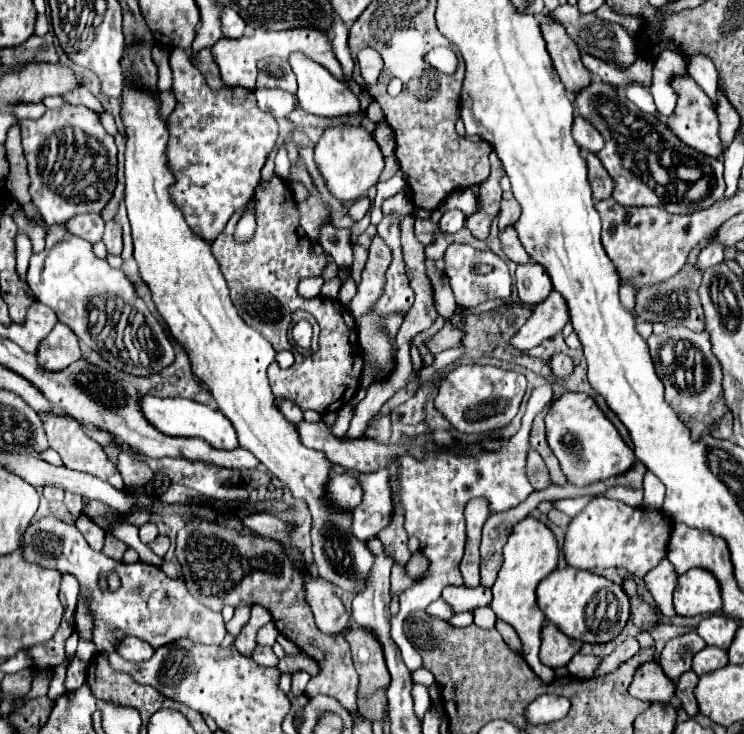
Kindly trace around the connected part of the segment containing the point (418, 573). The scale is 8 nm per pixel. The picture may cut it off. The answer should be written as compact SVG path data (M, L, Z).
M416 551L416 553L410 557L410 561L408 561L408 565L406 565L406 571L408 571L408 575L410 575L412 579L424 577L424 573L428 571L428 559L426 559L420 551Z

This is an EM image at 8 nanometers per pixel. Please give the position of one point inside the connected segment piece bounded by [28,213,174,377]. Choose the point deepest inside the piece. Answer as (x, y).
(96, 301)

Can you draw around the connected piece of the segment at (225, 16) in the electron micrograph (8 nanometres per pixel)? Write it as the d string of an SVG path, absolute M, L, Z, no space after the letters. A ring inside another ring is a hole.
M224 9L224 13L222 13L222 31L224 31L224 35L228 39L238 39L238 37L244 35L246 23L244 23L244 19L236 11Z

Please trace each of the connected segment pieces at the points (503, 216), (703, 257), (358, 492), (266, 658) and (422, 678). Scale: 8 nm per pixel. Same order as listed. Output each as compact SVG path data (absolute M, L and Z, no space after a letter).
M516 199L510 201L502 201L502 209L500 209L500 225L512 225L516 223L520 217L520 205Z
M714 235L706 241L706 245L700 249L700 255L698 255L698 269L706 269L706 267L712 267L712 265L718 265L724 261L724 245L720 245Z
M342 473L328 479L328 497L340 505L340 509L354 509L362 501L362 489L354 473Z
M258 645L256 649L254 649L254 653L252 653L252 657L256 659L256 663L260 663L260 665L276 665L278 663L278 657L272 653L272 647L262 647L262 645Z
M420 668L413 671L411 673L411 677L414 683L423 684L426 687L429 687L435 682L435 678L432 673L425 668Z

